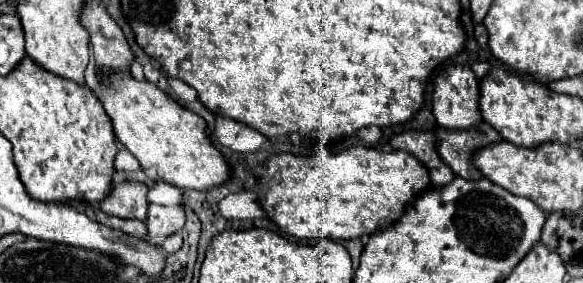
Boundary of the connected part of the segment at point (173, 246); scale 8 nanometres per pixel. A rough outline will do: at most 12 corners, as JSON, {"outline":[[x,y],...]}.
{"outline":[[179,232],[167,236],[161,242],[167,254],[177,252],[181,248]]}

